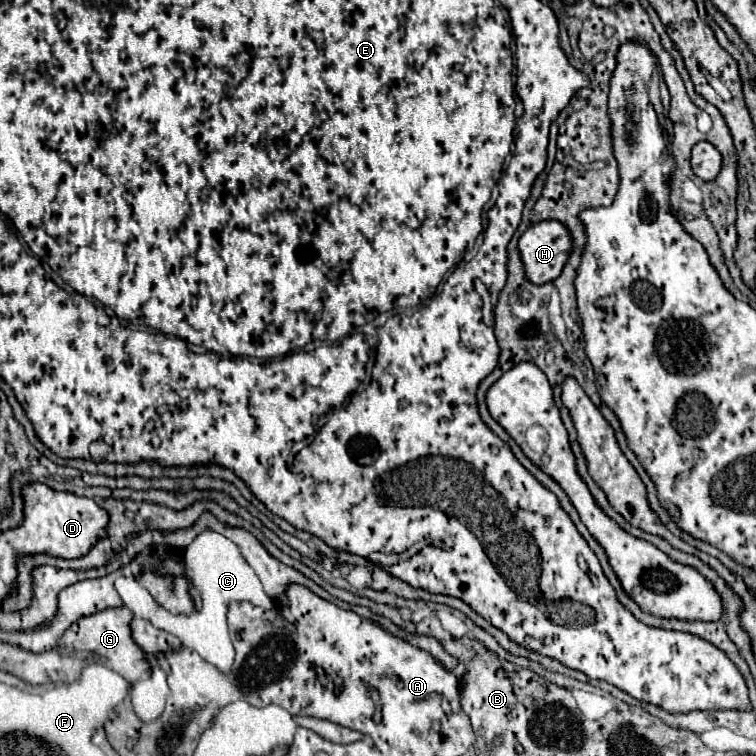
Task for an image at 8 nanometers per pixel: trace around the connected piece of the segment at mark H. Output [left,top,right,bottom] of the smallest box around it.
[517,220,571,284]

